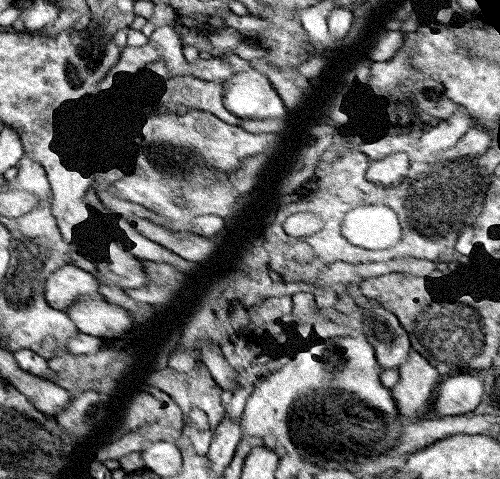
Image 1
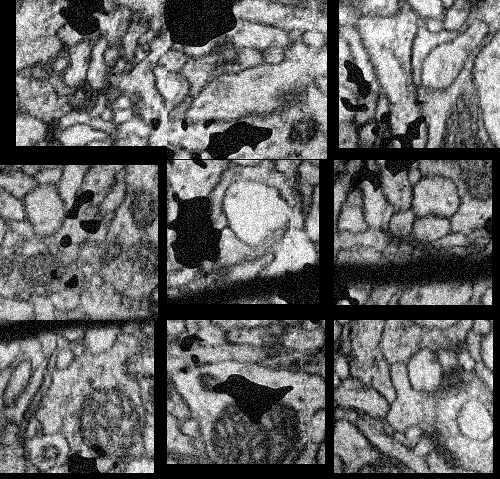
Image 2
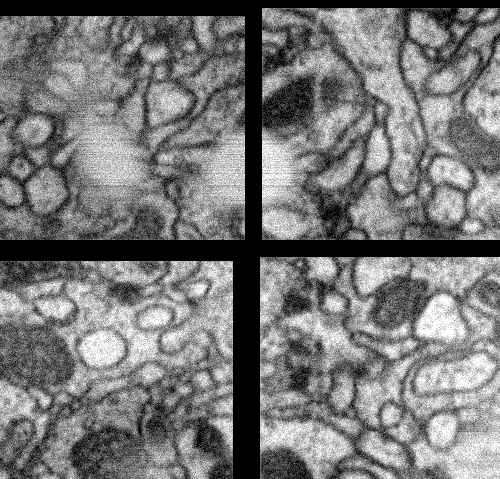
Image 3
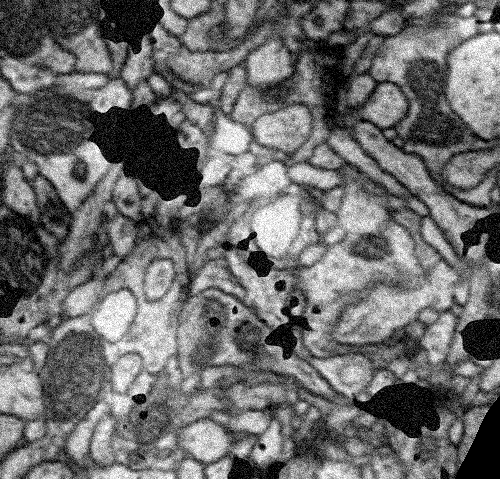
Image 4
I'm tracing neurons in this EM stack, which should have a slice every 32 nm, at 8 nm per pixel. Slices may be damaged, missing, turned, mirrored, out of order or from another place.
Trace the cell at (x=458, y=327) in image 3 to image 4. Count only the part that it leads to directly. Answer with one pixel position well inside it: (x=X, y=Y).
(x=266, y=64)

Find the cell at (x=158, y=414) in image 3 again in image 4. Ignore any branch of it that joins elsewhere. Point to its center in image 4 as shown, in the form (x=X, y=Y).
(x=56, y=216)

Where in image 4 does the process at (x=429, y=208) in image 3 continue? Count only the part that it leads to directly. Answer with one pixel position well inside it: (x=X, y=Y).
(x=360, y=86)

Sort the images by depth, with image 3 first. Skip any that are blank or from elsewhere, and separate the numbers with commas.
3, 1, 2, 4

